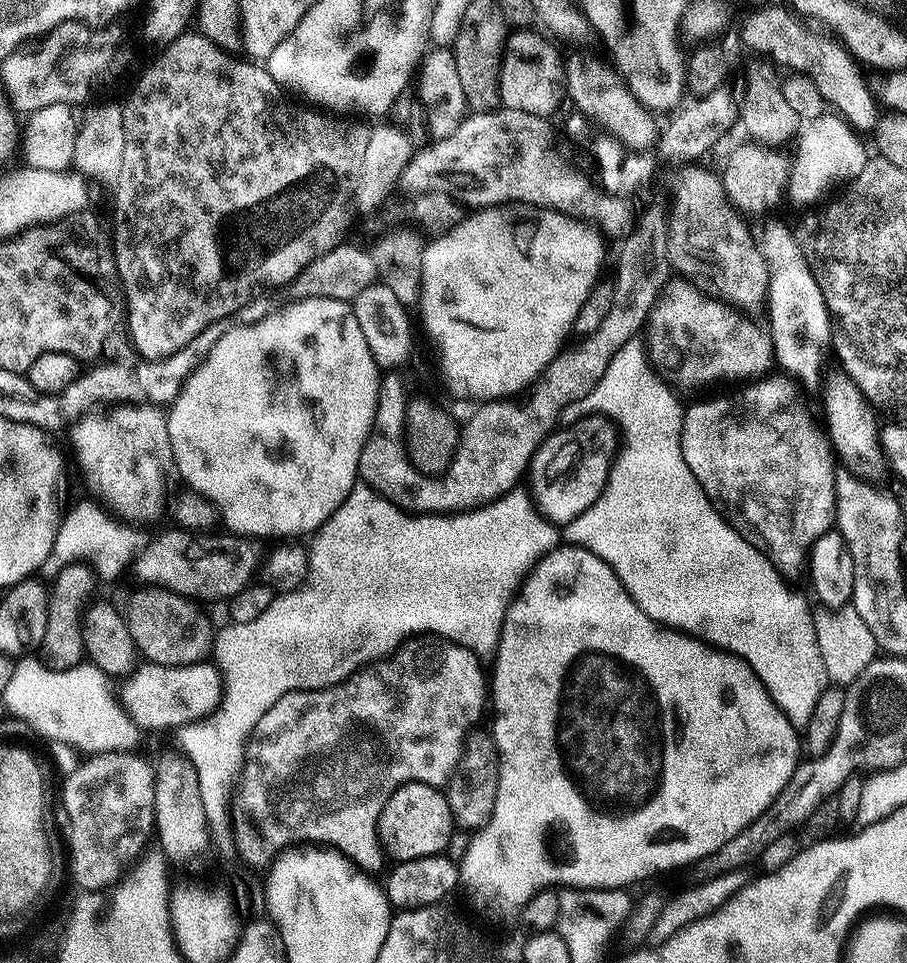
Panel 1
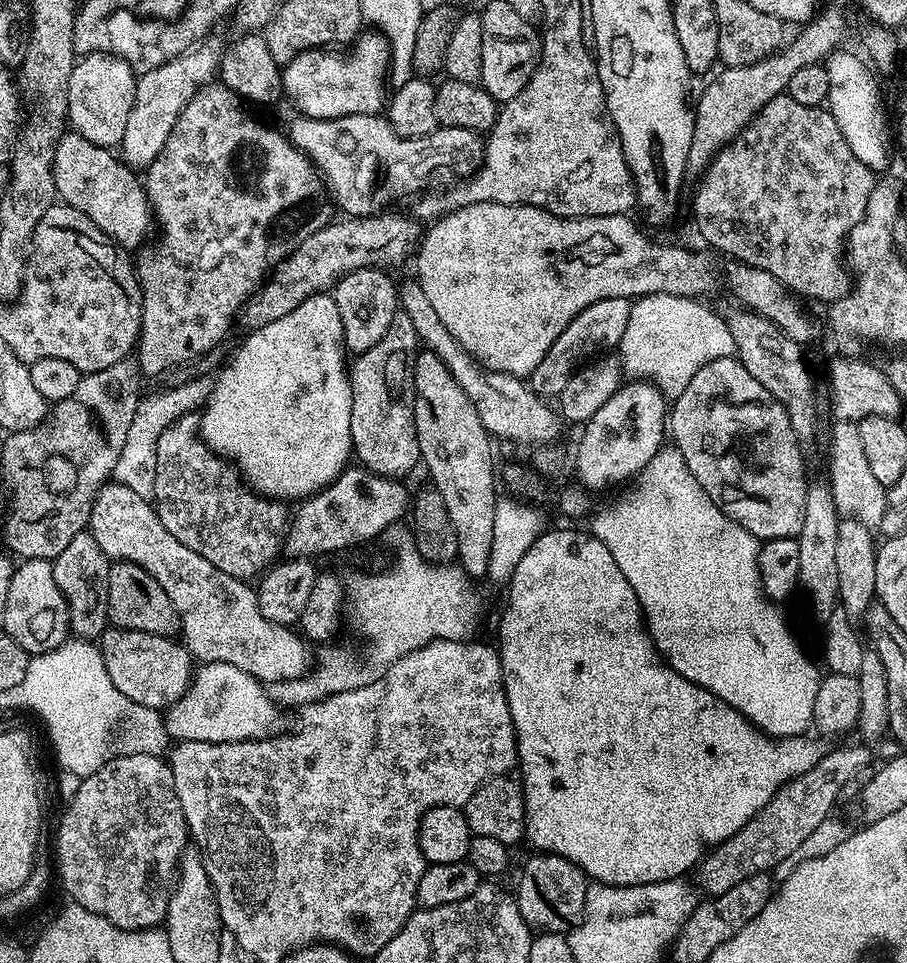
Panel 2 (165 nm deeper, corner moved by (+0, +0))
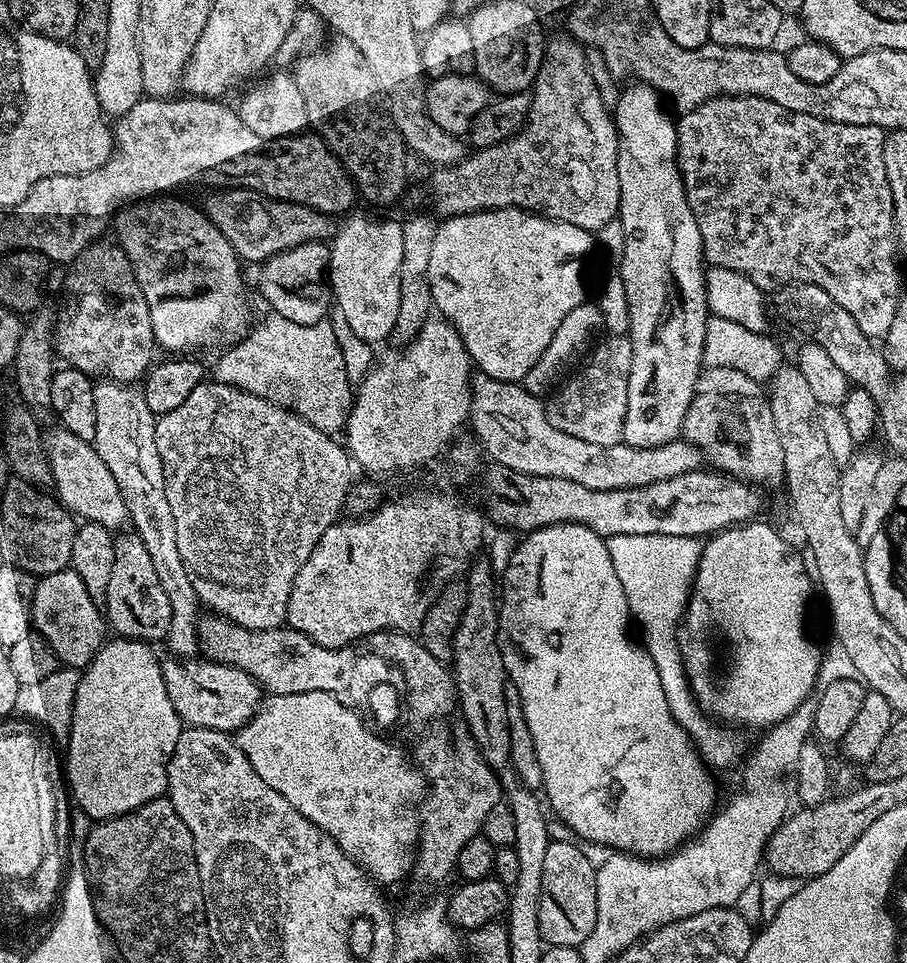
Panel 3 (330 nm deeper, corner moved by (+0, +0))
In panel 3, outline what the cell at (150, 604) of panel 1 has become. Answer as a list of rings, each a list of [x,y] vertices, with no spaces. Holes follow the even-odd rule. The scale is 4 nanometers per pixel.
[[[134,530],[121,531],[114,539],[114,570],[110,570],[110,586],[106,589],[106,602],[102,608],[106,613],[107,627],[111,631],[113,628],[117,637],[126,640],[163,641],[170,630],[170,598],[166,598],[166,590],[162,590],[162,582],[158,582],[158,574],[154,571],[154,562],[142,538]]]

